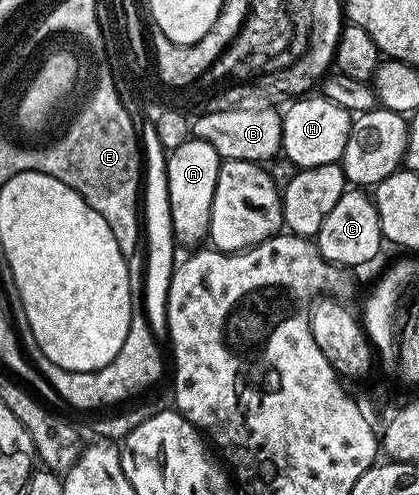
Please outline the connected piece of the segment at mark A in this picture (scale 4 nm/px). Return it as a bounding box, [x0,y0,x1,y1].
[166,136,223,248]

